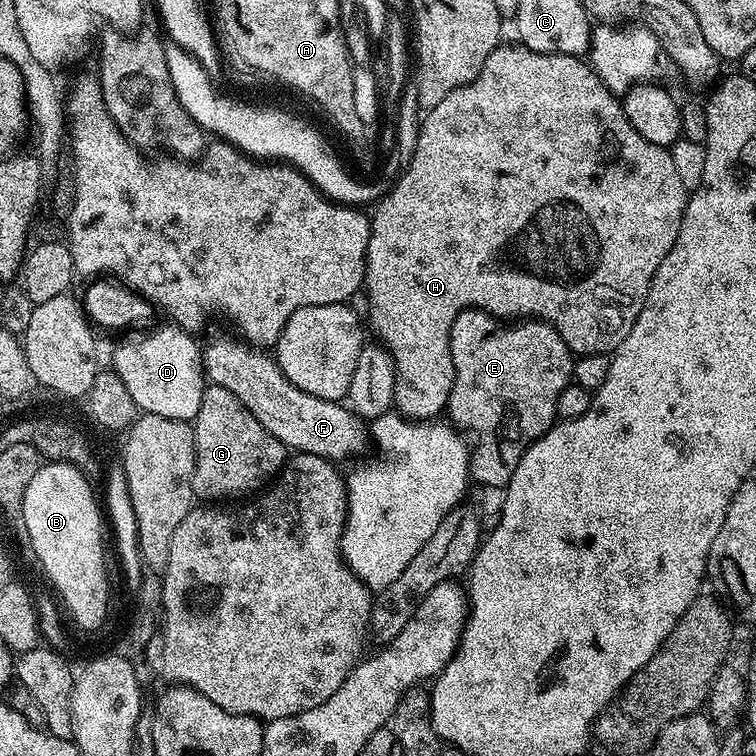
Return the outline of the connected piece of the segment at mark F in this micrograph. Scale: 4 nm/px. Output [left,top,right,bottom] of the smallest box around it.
[203,335,370,462]

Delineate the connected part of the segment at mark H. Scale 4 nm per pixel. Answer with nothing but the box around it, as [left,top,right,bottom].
[363,42,690,420]

